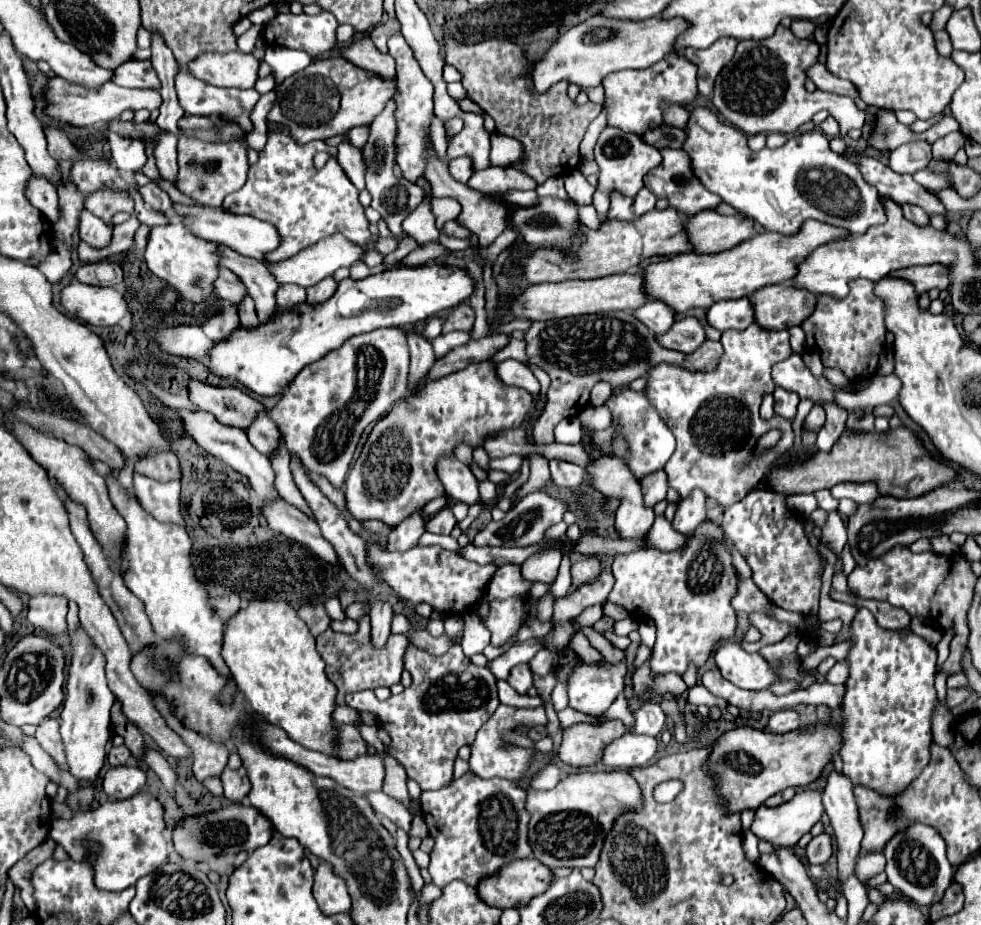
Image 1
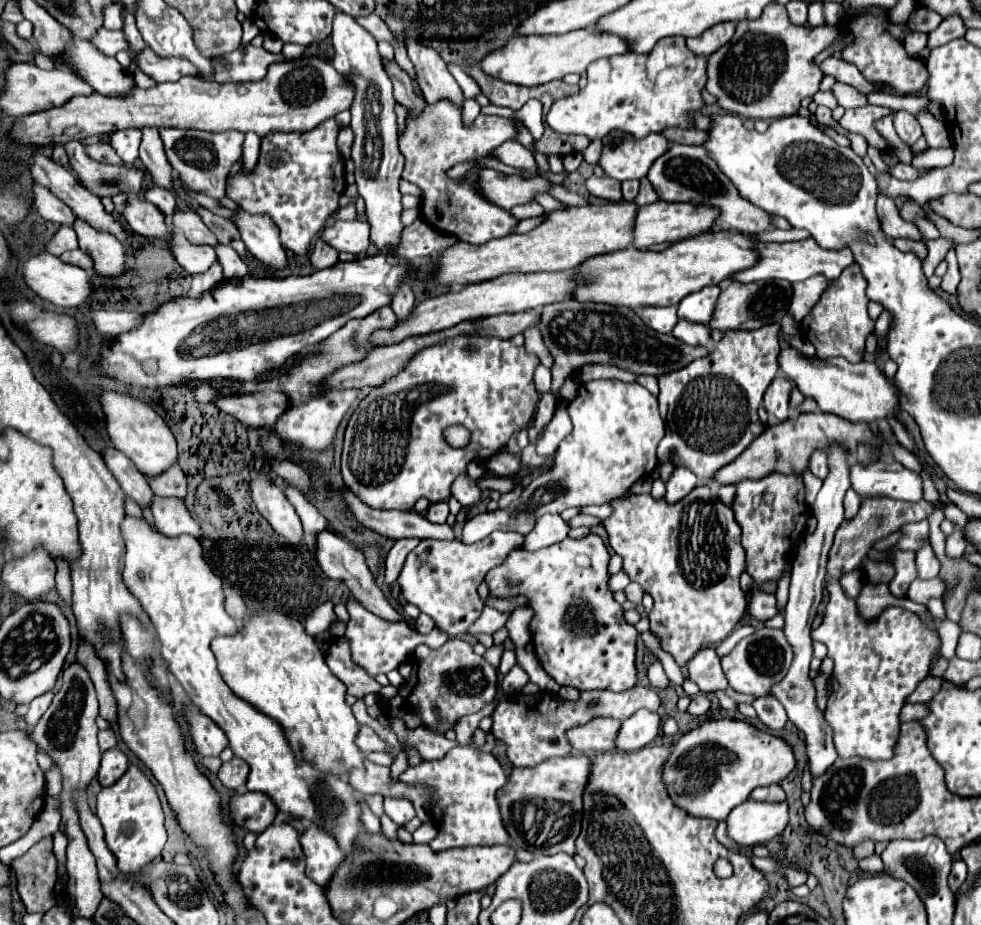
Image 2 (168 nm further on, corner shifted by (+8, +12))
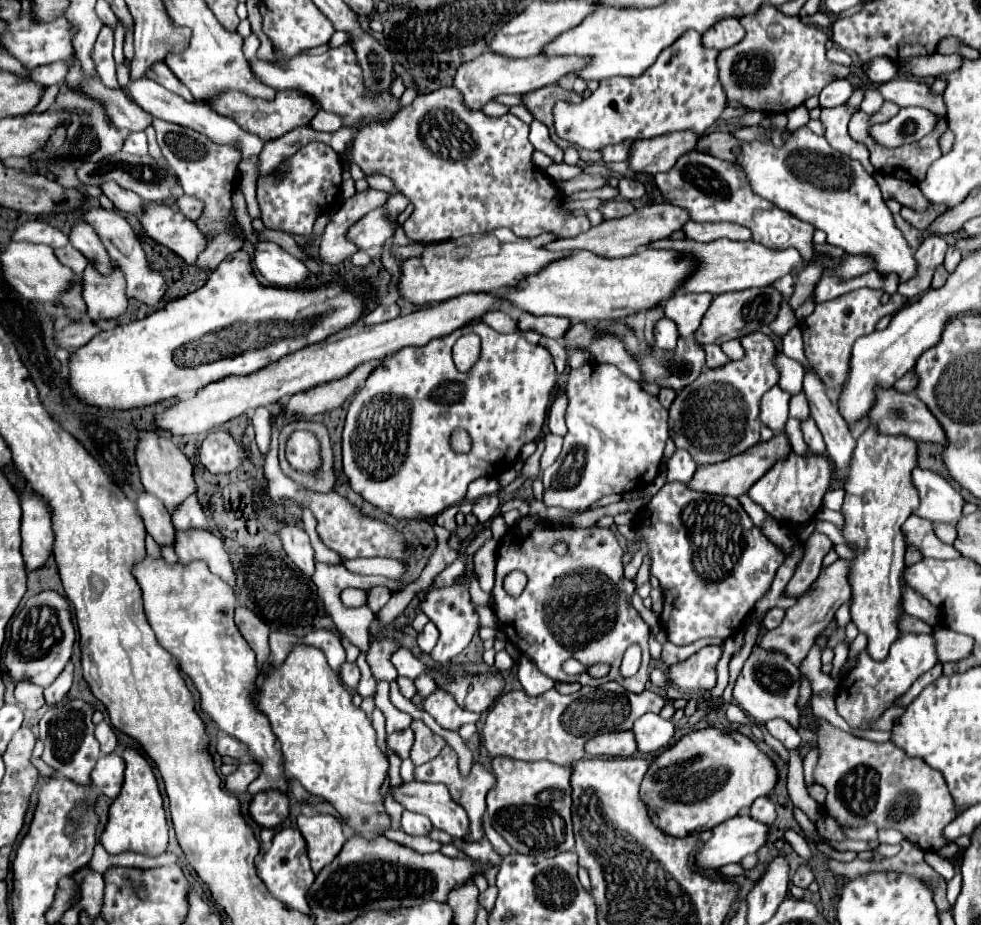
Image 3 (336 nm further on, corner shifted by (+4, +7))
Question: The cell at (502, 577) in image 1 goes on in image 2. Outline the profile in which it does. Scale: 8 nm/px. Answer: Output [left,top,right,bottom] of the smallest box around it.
[486,534,636,692]

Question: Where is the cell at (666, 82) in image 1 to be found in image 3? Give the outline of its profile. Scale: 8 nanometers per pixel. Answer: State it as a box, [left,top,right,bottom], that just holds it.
[554,29,726,149]

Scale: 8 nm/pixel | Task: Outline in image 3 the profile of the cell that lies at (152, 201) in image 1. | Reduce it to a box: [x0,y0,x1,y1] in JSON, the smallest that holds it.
[176,195,202,221]

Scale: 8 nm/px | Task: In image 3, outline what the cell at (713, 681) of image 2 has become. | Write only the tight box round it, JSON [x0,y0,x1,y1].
[668,645,722,691]

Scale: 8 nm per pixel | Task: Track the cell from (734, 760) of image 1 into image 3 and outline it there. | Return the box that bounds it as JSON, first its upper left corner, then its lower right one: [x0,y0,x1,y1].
[640,727,776,837]

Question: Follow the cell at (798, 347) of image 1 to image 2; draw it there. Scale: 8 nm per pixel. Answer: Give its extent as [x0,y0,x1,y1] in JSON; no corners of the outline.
[788,276,828,322]

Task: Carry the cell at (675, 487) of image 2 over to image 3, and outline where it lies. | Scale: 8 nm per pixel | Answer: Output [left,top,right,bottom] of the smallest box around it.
[668,449,696,483]

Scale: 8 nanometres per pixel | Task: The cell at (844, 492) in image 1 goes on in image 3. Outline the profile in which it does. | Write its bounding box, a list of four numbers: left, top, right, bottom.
[912,467,964,523]

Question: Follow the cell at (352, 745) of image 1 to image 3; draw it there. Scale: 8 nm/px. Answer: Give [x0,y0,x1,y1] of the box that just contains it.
[388,727,414,759]

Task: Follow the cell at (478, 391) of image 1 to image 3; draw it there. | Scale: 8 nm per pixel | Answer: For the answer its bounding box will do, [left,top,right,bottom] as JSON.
[342,321,556,519]

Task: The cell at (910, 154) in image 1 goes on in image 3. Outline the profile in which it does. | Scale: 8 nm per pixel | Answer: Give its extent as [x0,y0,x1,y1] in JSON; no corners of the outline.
[868,107,936,149]

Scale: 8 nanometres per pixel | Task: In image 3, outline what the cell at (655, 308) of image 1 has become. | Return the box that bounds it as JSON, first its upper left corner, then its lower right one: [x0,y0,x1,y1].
[654,317,678,349]

